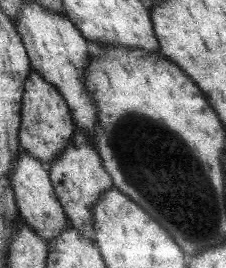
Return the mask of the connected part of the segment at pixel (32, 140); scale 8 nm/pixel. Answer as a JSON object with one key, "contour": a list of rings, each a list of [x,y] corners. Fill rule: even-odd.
{"contour":[[[30,70],[27,82],[24,83],[22,101],[22,119],[19,128],[19,147],[30,152],[32,159],[42,165],[50,166],[53,159],[68,147],[73,136],[73,122],[64,98],[52,84],[42,80],[36,71]]]}

